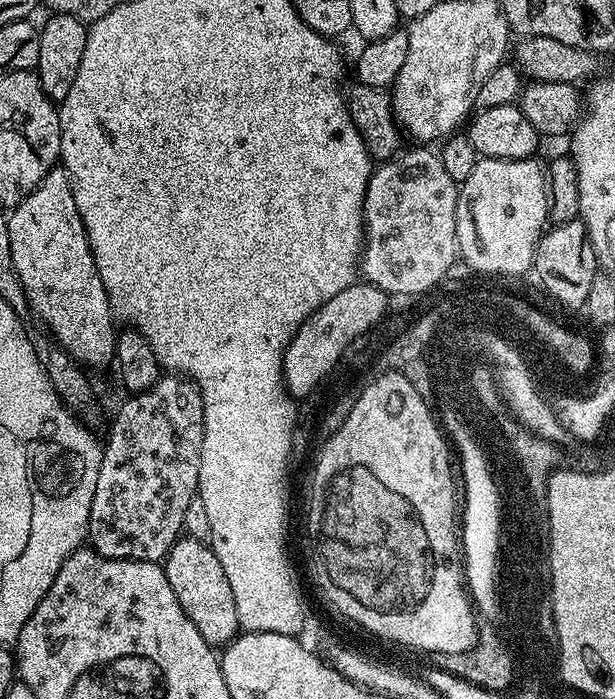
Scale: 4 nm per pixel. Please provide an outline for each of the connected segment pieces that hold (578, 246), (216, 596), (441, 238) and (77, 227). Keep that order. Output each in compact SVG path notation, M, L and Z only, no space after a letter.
M577 218L549 227L541 235L536 247L534 273L540 279L540 284L560 304L568 308L583 309L586 293L590 290L590 282L598 275L598 265L594 246L588 237L584 221Z
M181 538L164 557L162 567L170 582L170 590L174 590L174 598L178 598L182 610L186 610L186 618L194 622L206 643L227 646L236 639L241 627L238 606L234 606L234 590L230 590L226 570L222 570L222 562L218 562L218 554L214 554L211 543Z
M424 146L412 147L416 148L410 149L409 152L407 152L407 150L401 151L395 158L383 161L383 163L373 171L370 182L368 183L368 189L366 190L366 198L364 199L364 246L358 261L358 268L365 281L368 281L369 278L377 279L377 281L372 283L374 286L378 286L378 280L392 281L400 278L403 283L415 279L421 288L424 288L424 285L432 284L433 280L436 280L441 272L444 272L444 268L447 268L449 261L451 261L452 234L456 229L456 197L458 195L458 186L452 181L450 174L446 174L439 155L437 155L435 151L427 152L427 150L424 149L427 147Z
M58 166L49 171L39 187L21 204L11 209L7 221L10 250L16 273L28 296L29 309L33 313L37 312L48 323L47 331L75 358L77 364L89 369L96 368L99 364L111 365L116 354L118 328L115 328L117 325L114 323L112 307L106 298L106 286L102 286L102 278L90 250L88 231L78 213L78 206L74 203L67 172Z

